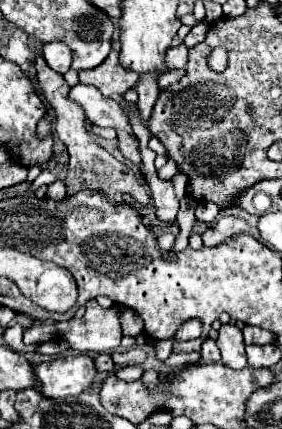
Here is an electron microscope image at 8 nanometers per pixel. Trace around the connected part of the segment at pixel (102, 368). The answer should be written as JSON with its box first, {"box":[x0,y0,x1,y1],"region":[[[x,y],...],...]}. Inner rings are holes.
{"box":[95,353,115,373],"region":[[[101,353],[97,359],[95,359],[95,367],[99,373],[113,373],[115,371],[115,363],[111,359],[111,355],[107,353]]]}

